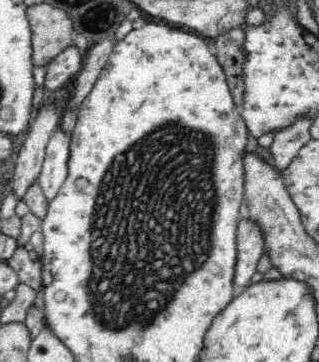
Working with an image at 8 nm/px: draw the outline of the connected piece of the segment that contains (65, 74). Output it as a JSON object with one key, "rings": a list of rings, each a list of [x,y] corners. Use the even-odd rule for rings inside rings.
{"rings":[[[69,46],[65,51],[59,53],[46,65],[47,74],[43,86],[49,90],[61,88],[67,80],[71,80],[83,68],[85,55],[86,52],[77,46]]]}

